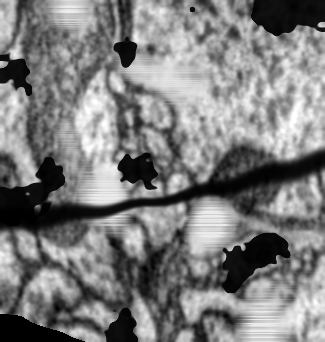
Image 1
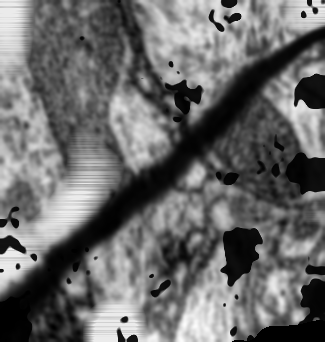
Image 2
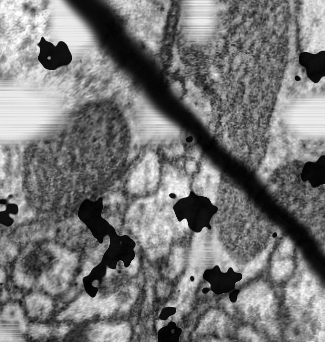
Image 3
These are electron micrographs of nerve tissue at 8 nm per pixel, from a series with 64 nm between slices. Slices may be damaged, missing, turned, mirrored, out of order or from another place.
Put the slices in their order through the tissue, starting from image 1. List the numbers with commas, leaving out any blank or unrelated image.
1, 3, 2

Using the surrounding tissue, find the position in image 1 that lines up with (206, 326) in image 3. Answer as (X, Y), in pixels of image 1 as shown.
(105, 319)

